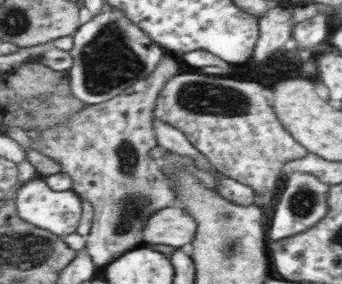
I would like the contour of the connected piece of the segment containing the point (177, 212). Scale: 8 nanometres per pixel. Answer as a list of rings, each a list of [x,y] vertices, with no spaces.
[[[175,205],[151,215],[145,222],[142,235],[145,243],[165,244],[179,249],[192,242],[197,230],[194,217]]]

